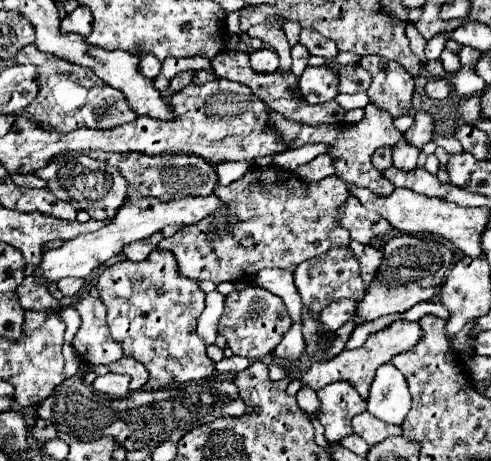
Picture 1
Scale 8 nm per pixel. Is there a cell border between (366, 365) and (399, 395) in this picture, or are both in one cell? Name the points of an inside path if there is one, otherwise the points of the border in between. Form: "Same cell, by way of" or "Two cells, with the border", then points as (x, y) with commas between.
Two cells, with the border (366, 401), (369, 397), (370, 387), (373, 383), (377, 368), (381, 367), (383, 364), (390, 363)

